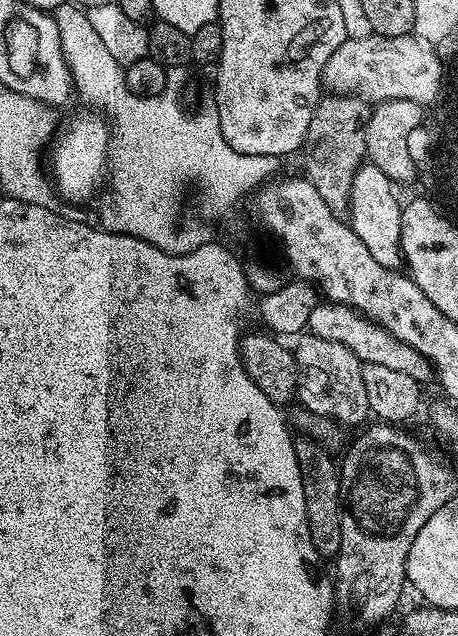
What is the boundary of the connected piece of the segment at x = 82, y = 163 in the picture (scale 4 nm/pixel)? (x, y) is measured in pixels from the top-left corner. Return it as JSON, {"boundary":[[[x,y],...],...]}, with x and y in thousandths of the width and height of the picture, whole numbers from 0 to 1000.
{"boundary":[[[175,173],[166,176],[148,190],[129,197],[118,219],[109,226],[114,239],[114,264],[109,258],[109,283],[122,288],[122,296],[131,300],[131,308],[140,314],[151,314],[157,321],[183,321],[207,305],[231,283],[231,272],[240,264],[240,203],[236,190],[221,178],[207,173]]]}

